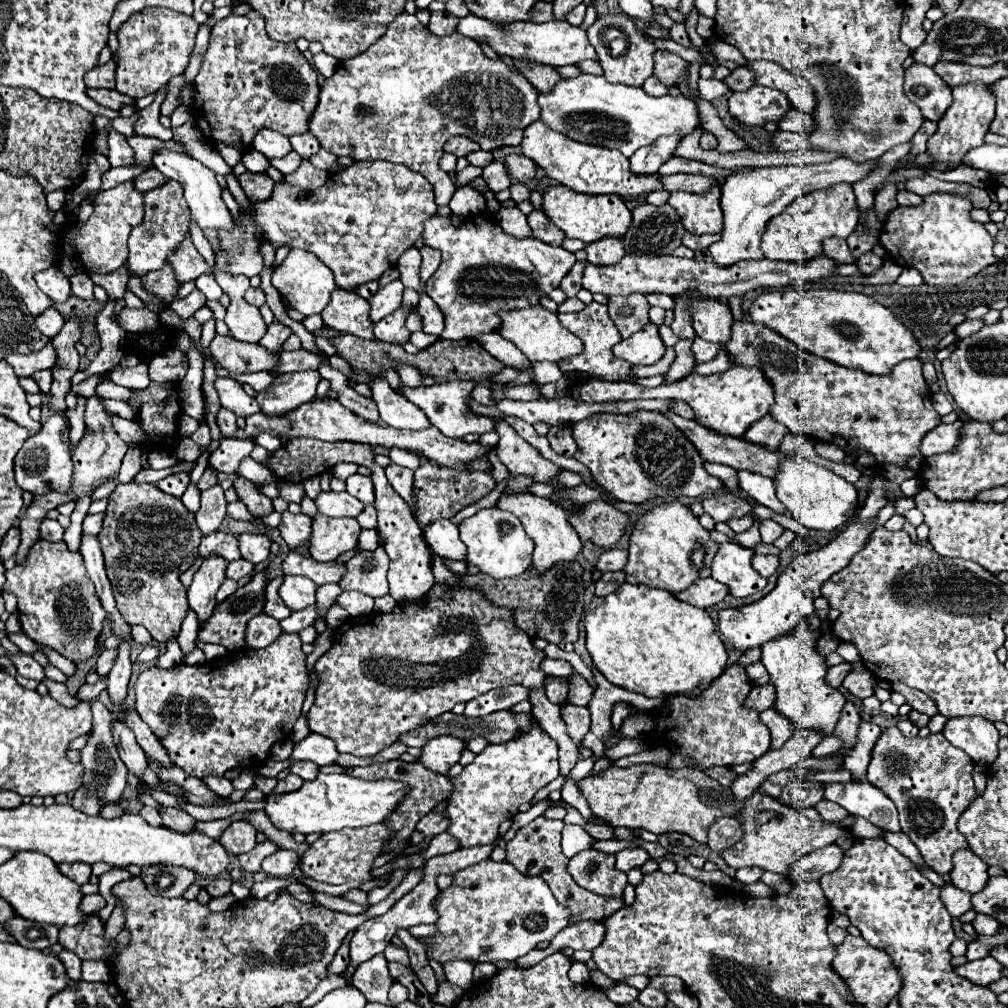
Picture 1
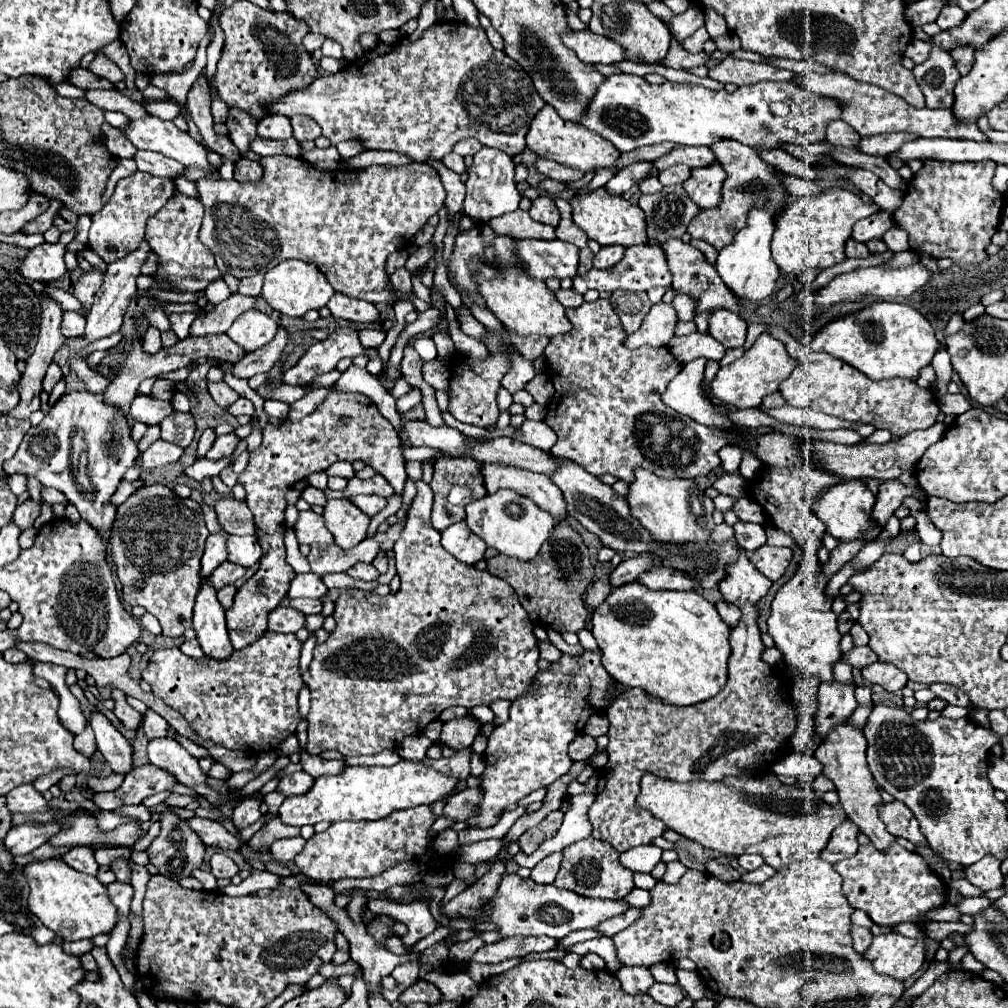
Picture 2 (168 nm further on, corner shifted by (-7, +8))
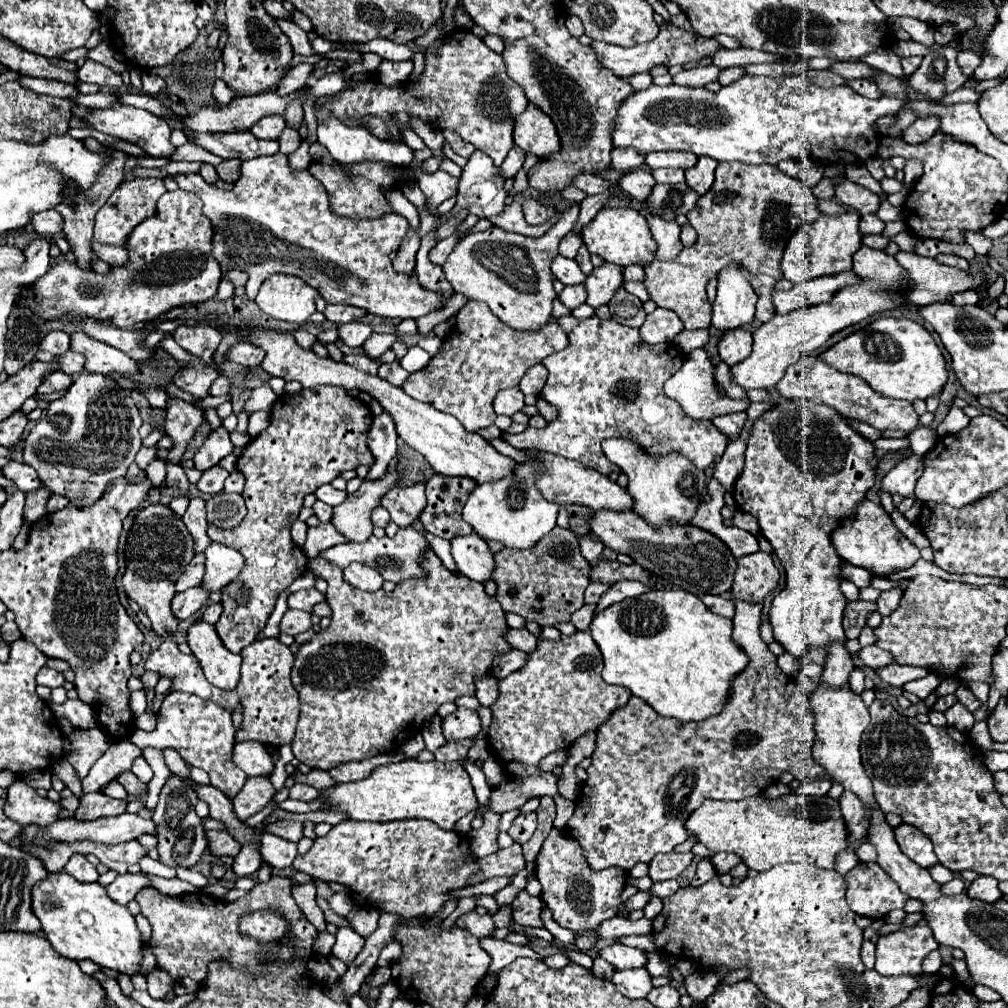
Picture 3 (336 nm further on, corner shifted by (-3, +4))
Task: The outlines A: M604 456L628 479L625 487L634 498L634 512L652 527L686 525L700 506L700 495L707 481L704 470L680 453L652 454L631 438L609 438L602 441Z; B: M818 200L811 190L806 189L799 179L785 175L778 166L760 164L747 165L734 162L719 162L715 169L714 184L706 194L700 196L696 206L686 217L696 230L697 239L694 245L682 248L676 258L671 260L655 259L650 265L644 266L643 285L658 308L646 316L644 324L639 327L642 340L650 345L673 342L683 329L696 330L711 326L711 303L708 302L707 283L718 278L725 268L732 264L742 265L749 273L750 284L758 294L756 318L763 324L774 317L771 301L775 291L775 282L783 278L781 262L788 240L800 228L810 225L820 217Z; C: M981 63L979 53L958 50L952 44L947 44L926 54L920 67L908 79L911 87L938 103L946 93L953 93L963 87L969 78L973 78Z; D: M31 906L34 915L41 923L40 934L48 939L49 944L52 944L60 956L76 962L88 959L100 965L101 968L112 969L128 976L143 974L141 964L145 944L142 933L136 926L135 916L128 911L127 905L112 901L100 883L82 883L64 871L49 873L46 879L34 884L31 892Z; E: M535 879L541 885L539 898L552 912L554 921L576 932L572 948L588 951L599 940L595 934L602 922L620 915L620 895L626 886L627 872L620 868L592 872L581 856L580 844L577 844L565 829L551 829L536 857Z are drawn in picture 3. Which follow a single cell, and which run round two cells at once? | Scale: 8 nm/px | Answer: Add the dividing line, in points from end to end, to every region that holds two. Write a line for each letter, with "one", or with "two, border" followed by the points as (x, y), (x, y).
A: one
B: two, border (658, 307), (672, 310), (685, 328)
C: two, border (959, 50), (956, 55), (956, 61), (961, 71), (968, 78)
D: one
E: one

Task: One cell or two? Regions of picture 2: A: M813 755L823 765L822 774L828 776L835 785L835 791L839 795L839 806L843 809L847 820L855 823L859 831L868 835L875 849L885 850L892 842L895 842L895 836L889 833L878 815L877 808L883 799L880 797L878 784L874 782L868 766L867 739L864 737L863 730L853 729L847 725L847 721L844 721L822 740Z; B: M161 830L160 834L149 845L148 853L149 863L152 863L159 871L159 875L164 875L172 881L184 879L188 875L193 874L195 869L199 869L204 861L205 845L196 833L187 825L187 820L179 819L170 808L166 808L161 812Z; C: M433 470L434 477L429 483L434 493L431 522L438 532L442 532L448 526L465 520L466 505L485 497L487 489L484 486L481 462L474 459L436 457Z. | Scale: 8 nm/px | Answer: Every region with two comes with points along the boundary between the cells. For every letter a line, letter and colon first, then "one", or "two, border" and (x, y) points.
A: one
B: one
C: one

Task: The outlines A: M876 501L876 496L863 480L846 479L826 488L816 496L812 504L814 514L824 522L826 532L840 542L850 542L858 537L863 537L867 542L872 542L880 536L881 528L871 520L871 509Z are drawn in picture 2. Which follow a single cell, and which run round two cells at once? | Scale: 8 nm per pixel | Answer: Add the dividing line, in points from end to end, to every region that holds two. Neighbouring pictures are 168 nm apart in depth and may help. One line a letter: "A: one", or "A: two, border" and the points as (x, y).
A: one

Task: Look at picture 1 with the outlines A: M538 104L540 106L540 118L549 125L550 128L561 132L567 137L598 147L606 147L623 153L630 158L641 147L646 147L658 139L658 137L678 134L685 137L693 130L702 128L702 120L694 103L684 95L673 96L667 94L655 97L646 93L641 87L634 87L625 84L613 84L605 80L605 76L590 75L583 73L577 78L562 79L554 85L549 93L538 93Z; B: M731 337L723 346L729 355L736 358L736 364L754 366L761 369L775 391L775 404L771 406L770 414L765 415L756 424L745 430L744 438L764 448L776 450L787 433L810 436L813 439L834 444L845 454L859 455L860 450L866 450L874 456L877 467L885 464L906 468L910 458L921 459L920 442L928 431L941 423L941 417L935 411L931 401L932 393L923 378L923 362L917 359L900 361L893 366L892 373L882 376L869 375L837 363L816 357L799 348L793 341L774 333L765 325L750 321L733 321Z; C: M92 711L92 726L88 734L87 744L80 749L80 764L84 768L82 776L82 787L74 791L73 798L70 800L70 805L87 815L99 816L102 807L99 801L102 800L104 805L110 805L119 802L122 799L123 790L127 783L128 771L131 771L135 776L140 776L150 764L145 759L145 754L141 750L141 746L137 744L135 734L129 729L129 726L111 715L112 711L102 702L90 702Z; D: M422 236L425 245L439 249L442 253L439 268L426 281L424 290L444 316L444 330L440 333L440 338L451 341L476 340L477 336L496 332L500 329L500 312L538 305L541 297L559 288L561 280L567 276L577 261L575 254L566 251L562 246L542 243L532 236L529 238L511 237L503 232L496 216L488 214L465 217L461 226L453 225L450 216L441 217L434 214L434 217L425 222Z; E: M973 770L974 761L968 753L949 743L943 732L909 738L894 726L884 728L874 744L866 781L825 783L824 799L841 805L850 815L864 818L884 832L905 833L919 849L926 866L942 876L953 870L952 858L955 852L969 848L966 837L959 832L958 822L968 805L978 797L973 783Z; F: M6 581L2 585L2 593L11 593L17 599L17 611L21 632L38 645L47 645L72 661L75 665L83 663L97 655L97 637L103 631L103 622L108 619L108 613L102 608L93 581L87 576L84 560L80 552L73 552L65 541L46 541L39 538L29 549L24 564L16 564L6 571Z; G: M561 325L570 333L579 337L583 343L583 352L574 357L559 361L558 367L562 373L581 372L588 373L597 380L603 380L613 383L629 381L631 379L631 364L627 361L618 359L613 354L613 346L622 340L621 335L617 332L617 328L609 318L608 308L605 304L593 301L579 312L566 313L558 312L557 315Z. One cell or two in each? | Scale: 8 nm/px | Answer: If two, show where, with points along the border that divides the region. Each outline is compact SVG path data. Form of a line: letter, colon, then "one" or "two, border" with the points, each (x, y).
A: one
B: two, border (769, 414), (779, 422), (790, 432)
C: two, border (116, 718), (111, 727), (112, 742), (115, 745), (116, 753), (128, 770)
D: one
E: two, border (866, 781), (876, 786), (895, 805), (901, 831)
F: one
G: one

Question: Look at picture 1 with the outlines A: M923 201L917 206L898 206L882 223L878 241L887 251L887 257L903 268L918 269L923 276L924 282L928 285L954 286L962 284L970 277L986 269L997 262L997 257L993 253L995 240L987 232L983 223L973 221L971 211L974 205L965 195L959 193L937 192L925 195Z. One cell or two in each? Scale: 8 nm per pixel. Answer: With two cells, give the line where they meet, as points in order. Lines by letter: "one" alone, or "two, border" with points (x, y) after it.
A: one

